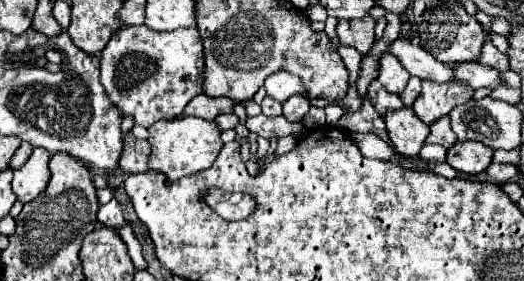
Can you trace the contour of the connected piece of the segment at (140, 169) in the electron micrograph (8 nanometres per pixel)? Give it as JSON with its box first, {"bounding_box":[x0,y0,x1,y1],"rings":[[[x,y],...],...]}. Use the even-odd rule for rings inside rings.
{"bounding_box":[122,135,150,175],"rings":[[[126,135],[124,139],[124,155],[122,155],[122,171],[132,175],[132,173],[146,173],[150,159],[150,143],[148,141],[138,141]]]}

